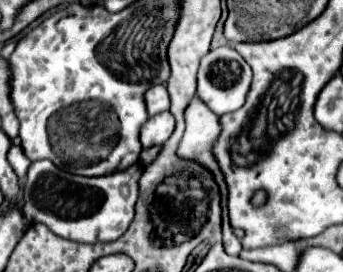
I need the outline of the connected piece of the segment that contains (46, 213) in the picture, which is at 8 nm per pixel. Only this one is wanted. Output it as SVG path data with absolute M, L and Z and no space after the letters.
M48 159L34 161L28 169L22 193L22 211L30 223L42 223L58 237L76 243L106 243L118 239L134 219L138 199L138 177L142 165L132 165L126 171L106 177L78 177L60 171Z

